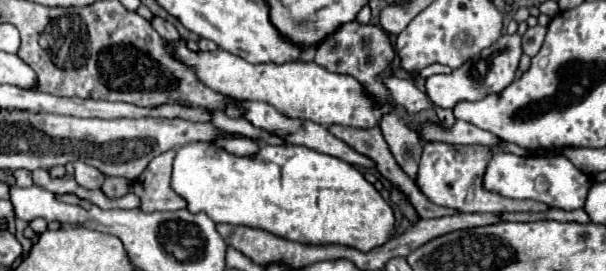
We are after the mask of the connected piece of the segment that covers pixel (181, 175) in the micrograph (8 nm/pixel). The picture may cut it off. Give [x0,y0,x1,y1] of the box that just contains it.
[172,142,394,252]

